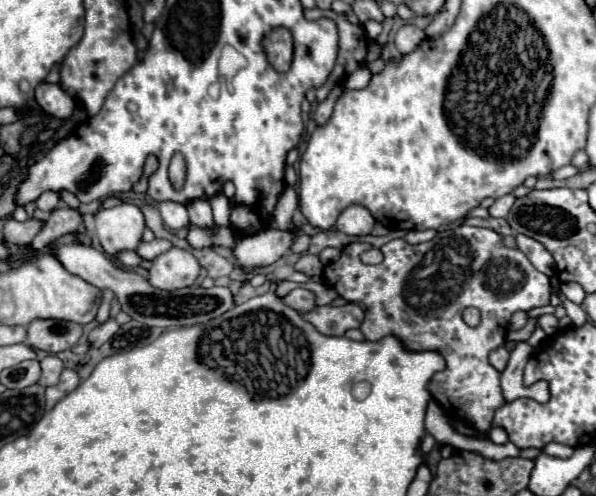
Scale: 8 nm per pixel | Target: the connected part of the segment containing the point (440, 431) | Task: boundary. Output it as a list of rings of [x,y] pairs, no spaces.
[[[433,399],[427,407],[427,417],[425,417],[425,427],[427,431],[437,439],[439,445],[451,445],[455,449],[463,449],[463,451],[477,451],[477,439],[469,439],[469,437],[461,437],[447,421],[445,411],[441,409],[441,405]]]

